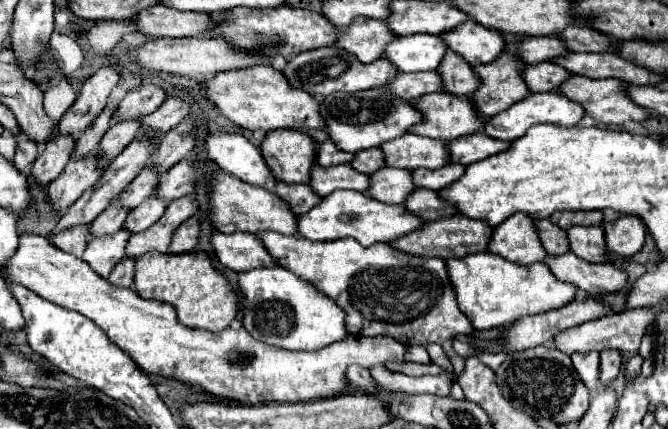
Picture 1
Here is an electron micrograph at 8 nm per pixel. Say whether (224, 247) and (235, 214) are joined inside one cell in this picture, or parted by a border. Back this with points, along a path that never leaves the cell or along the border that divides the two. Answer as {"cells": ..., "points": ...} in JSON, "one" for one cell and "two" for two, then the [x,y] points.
{"cells":"two","points":[[217,231],[225,234],[234,234],[235,232],[246,232],[260,236]]}

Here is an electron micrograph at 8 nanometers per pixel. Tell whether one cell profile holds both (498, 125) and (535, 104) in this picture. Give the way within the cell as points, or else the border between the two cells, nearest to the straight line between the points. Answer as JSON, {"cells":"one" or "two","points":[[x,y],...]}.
{"cells":"one","points":[[513,116]]}

